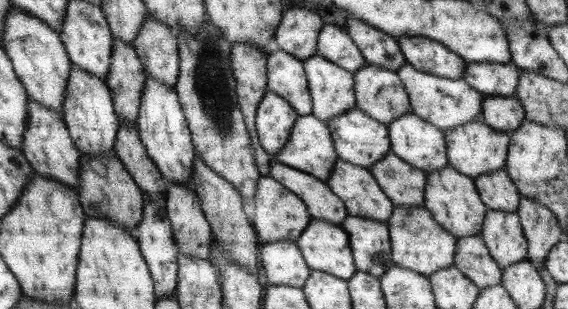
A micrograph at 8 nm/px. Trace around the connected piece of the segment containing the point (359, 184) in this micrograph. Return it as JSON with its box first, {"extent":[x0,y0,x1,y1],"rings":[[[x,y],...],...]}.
{"extent":[327,159,394,223],"rings":[[[336,159],[327,185],[345,206],[348,216],[387,223],[394,205],[387,199],[367,168]]]}

